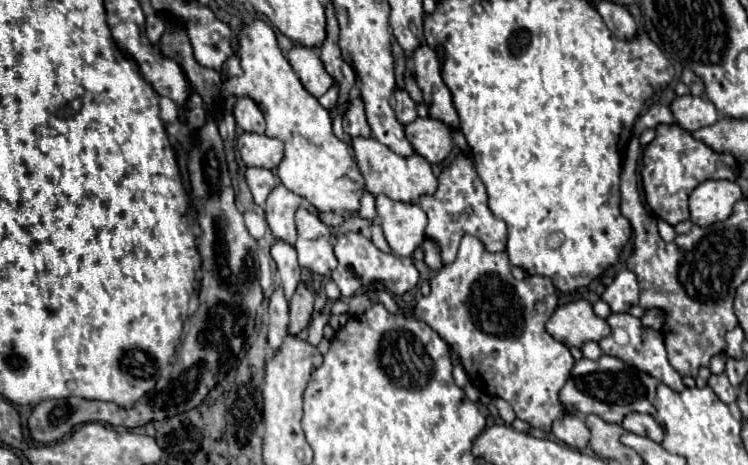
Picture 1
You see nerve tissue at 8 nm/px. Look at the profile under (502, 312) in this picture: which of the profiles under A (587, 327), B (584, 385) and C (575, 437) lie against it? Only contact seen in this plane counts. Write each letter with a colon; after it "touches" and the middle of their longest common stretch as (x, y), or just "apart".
A: touches (550, 334)
B: touches (562, 387)
C: touches (556, 420)

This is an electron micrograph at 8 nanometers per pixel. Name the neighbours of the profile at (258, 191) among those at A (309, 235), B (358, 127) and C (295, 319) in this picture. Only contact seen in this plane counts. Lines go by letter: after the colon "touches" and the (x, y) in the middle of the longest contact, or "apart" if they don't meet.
A: apart
B: apart
C: apart

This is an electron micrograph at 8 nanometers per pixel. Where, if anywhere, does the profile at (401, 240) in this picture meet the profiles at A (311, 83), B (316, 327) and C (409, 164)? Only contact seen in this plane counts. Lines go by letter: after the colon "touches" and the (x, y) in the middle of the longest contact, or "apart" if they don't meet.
A: apart
B: apart
C: touches (396, 200)

